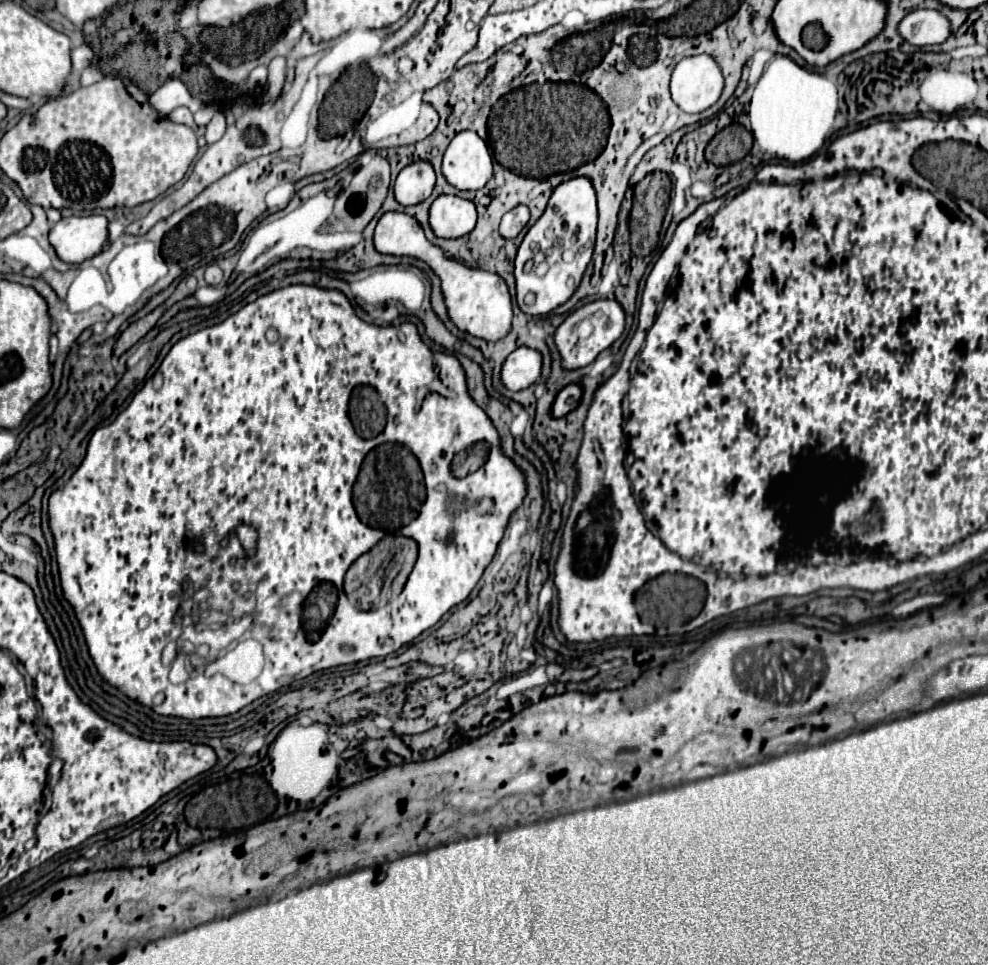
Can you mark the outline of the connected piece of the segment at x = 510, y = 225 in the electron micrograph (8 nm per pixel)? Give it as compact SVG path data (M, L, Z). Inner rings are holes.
M516 206L512 208L510 212L506 212L502 216L502 222L500 222L500 234L504 238L514 238L520 234L520 230L528 224L530 220L530 210L528 206Z

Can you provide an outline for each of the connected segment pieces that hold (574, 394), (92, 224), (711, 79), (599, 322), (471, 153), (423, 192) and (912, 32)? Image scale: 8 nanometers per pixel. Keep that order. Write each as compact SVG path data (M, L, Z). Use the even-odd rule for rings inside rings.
M568 384L566 388L562 388L552 404L552 416L554 418L566 416L570 410L574 410L578 406L580 396L582 396L582 388L578 384Z
M70 216L62 218L50 230L50 244L60 260L80 264L98 256L108 240L106 216Z
M708 54L688 56L678 62L672 72L670 92L672 100L684 112L704 112L720 98L724 88L724 78Z
M596 300L574 310L554 332L554 344L562 358L564 370L578 370L594 362L594 358L606 350L624 330L624 310L616 300Z
M470 130L452 138L442 158L442 174L458 190L480 190L492 178L492 156L486 142Z
M414 162L406 166L394 182L396 202L400 202L402 206L414 206L426 200L432 194L434 182L436 174L428 162Z
M914 10L900 20L898 34L912 46L942 44L950 36L950 22L936 10Z

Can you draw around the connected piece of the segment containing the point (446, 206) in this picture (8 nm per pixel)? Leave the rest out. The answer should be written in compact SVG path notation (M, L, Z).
M438 196L430 206L430 226L438 238L460 238L474 230L476 208L460 196Z

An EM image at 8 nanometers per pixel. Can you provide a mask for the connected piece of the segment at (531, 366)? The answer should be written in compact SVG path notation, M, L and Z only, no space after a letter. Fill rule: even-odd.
M516 348L502 364L500 380L508 390L524 390L540 376L542 356L532 348Z

